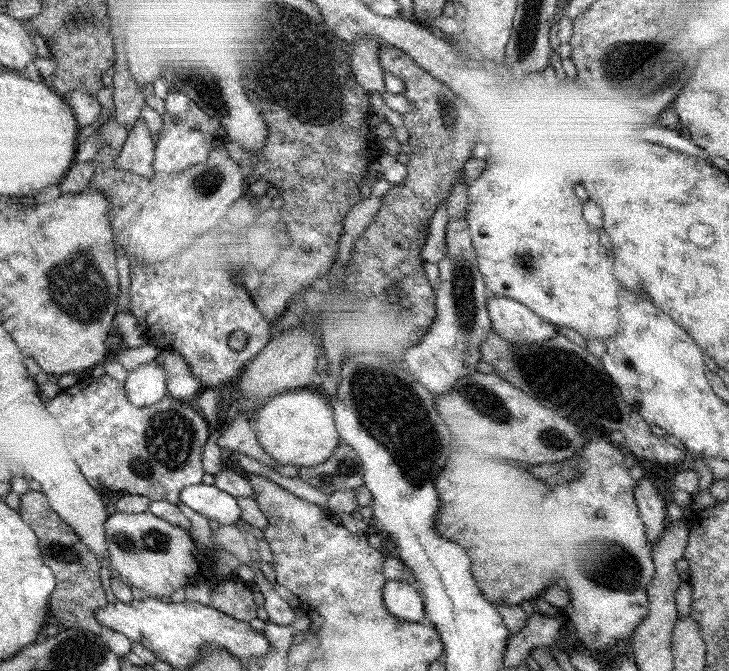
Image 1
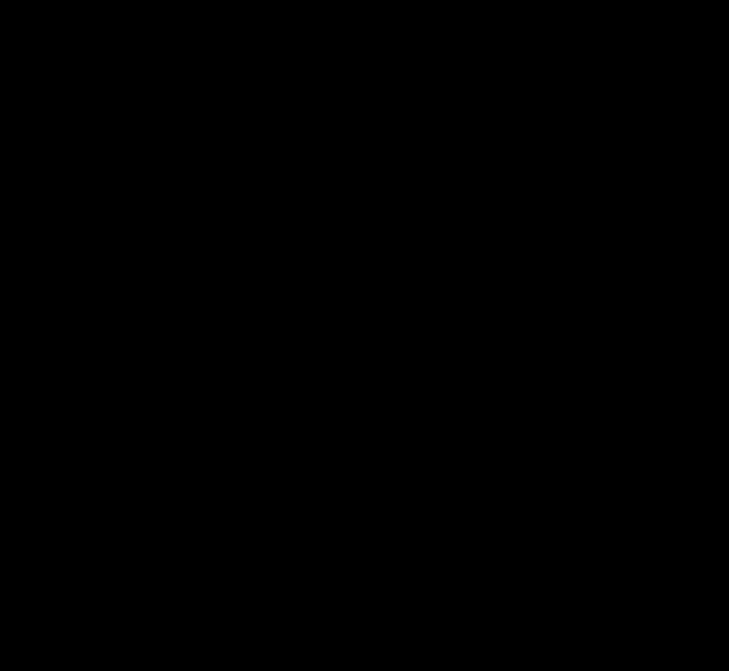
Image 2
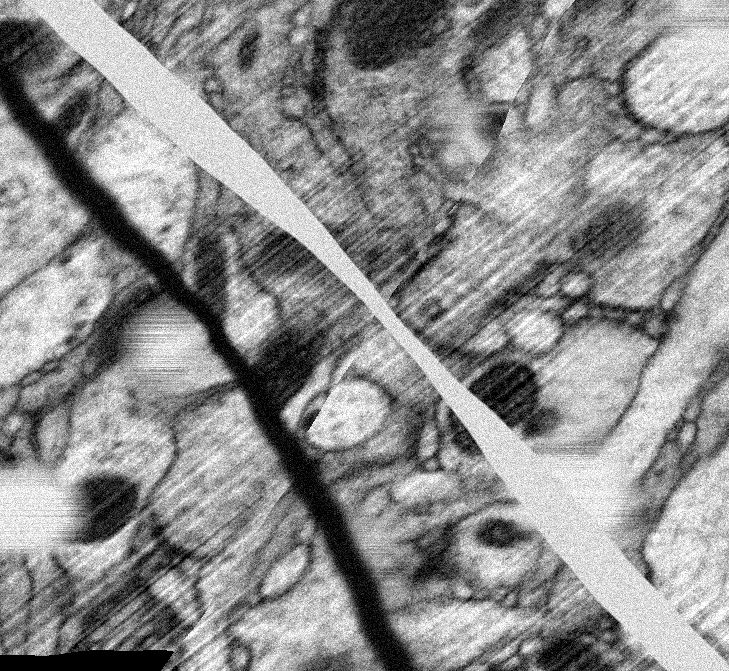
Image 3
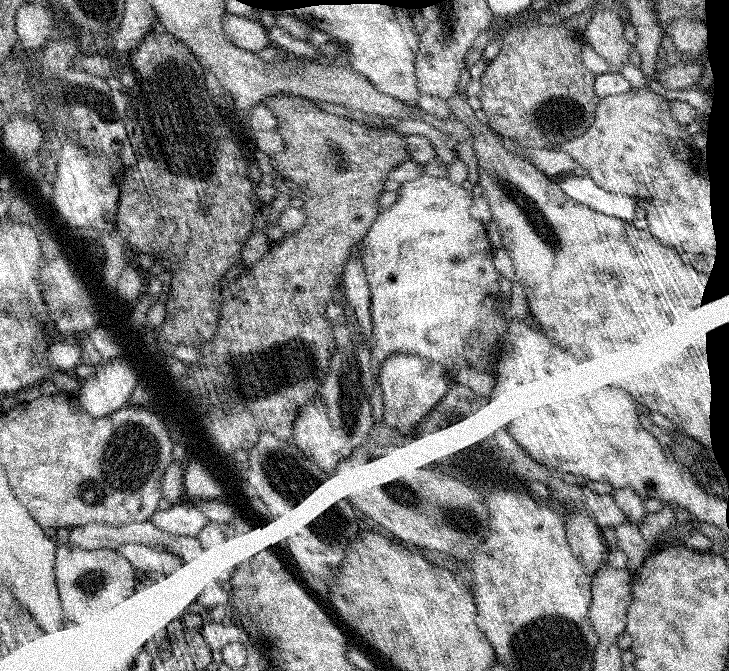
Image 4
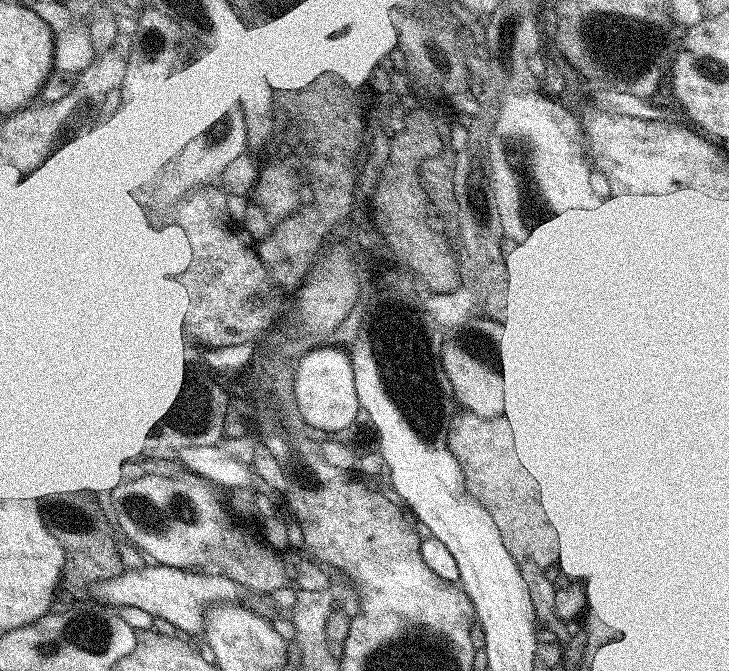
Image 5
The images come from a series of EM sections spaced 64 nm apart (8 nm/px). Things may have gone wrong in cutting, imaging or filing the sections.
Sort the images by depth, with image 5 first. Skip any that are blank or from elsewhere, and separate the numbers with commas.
5, 1, 3, 4

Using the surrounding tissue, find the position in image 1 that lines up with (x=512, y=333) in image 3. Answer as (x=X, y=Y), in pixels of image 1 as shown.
(x=165, y=378)

